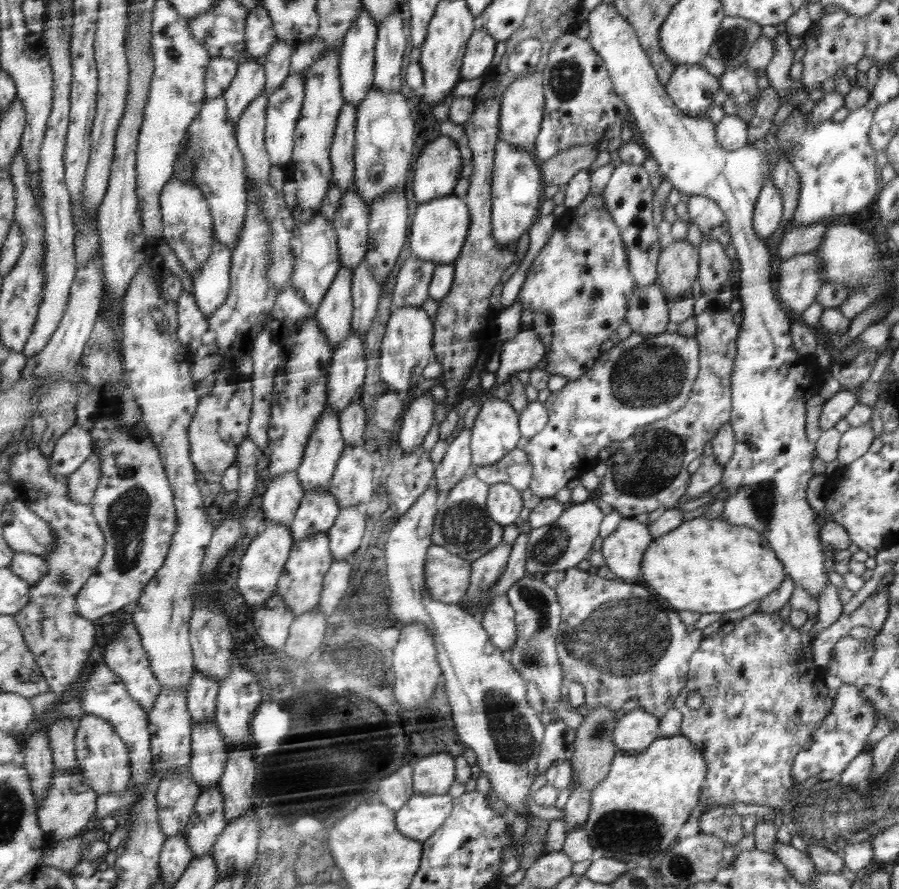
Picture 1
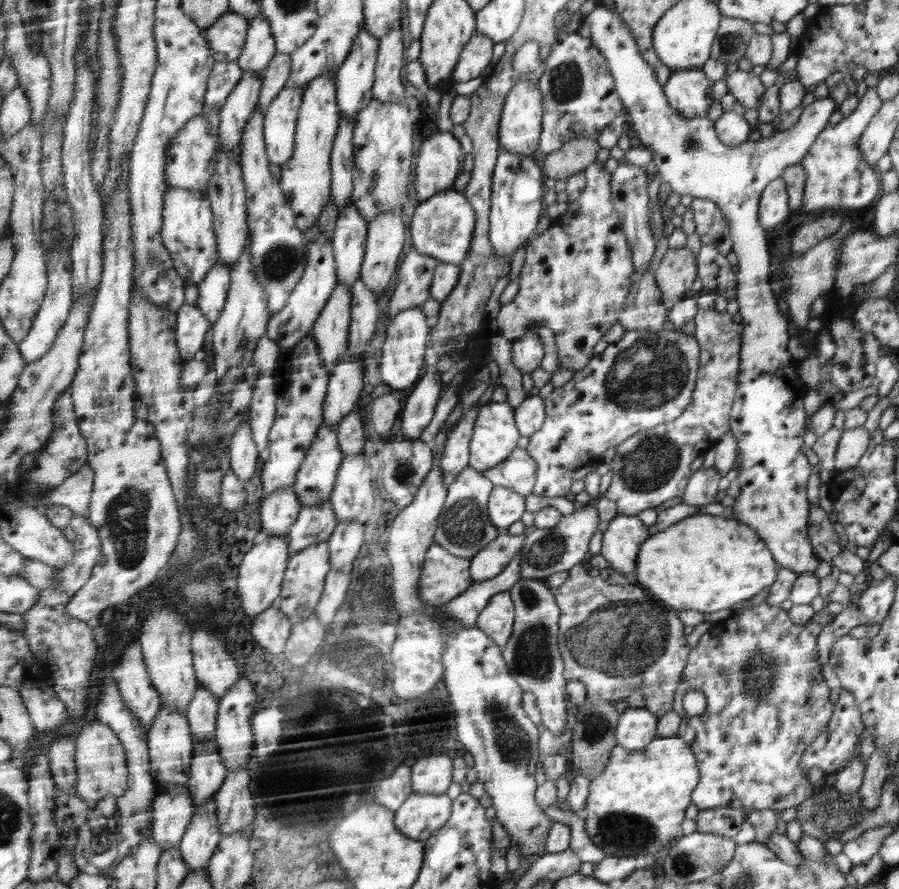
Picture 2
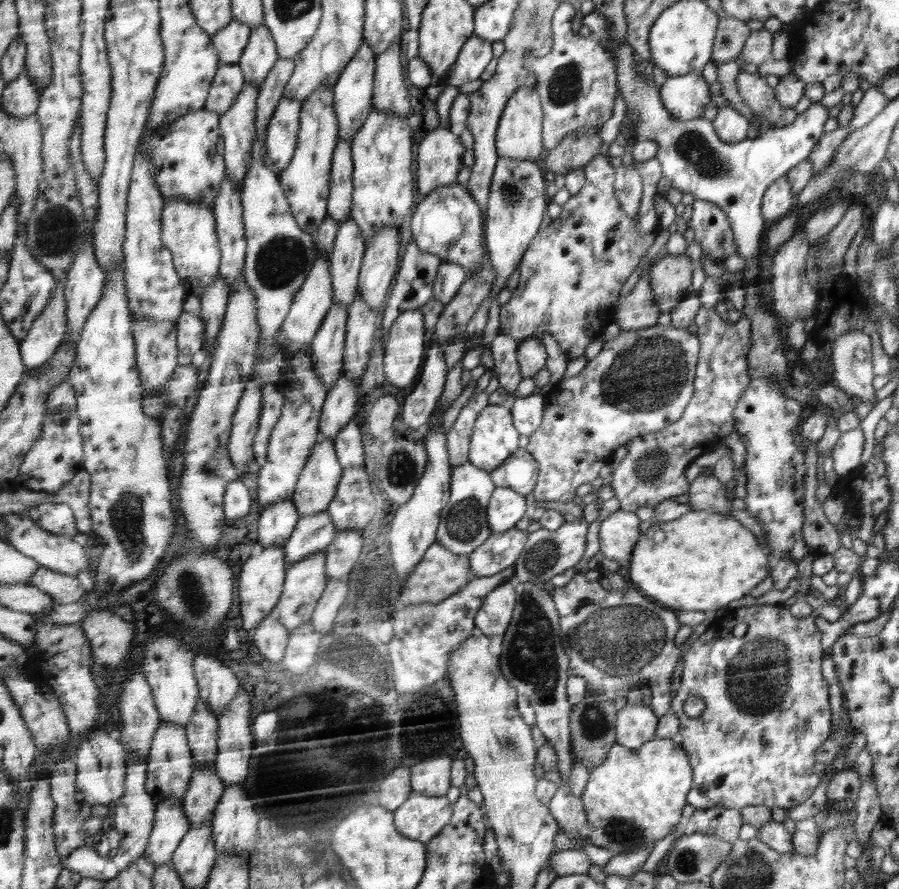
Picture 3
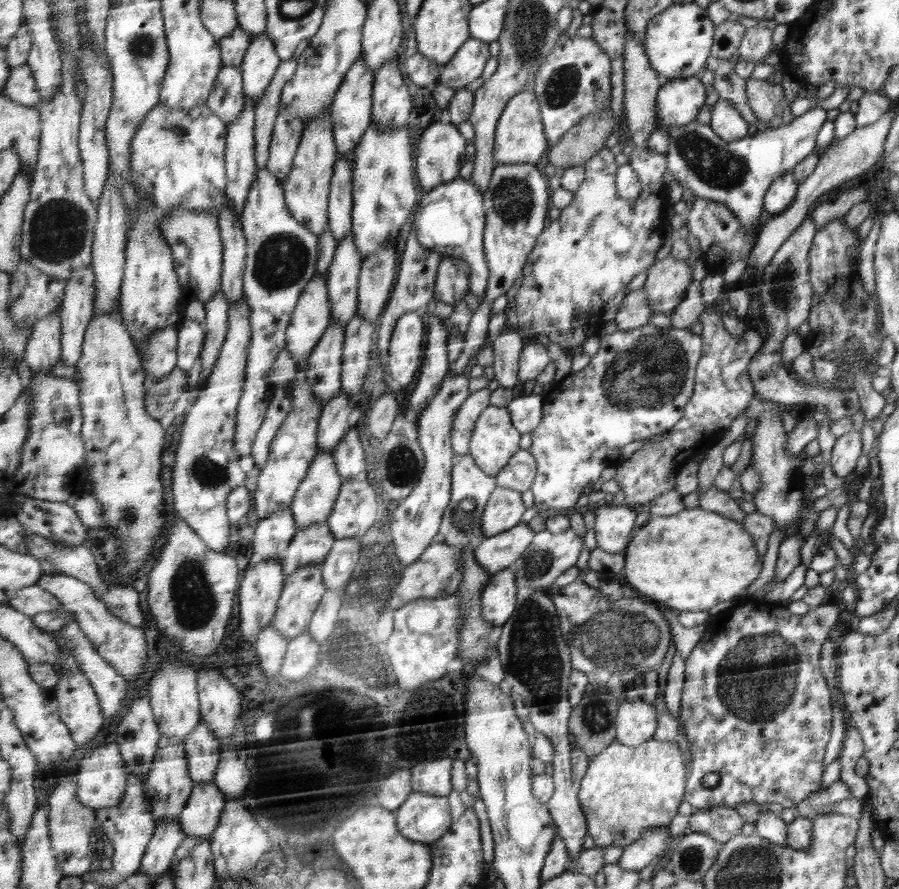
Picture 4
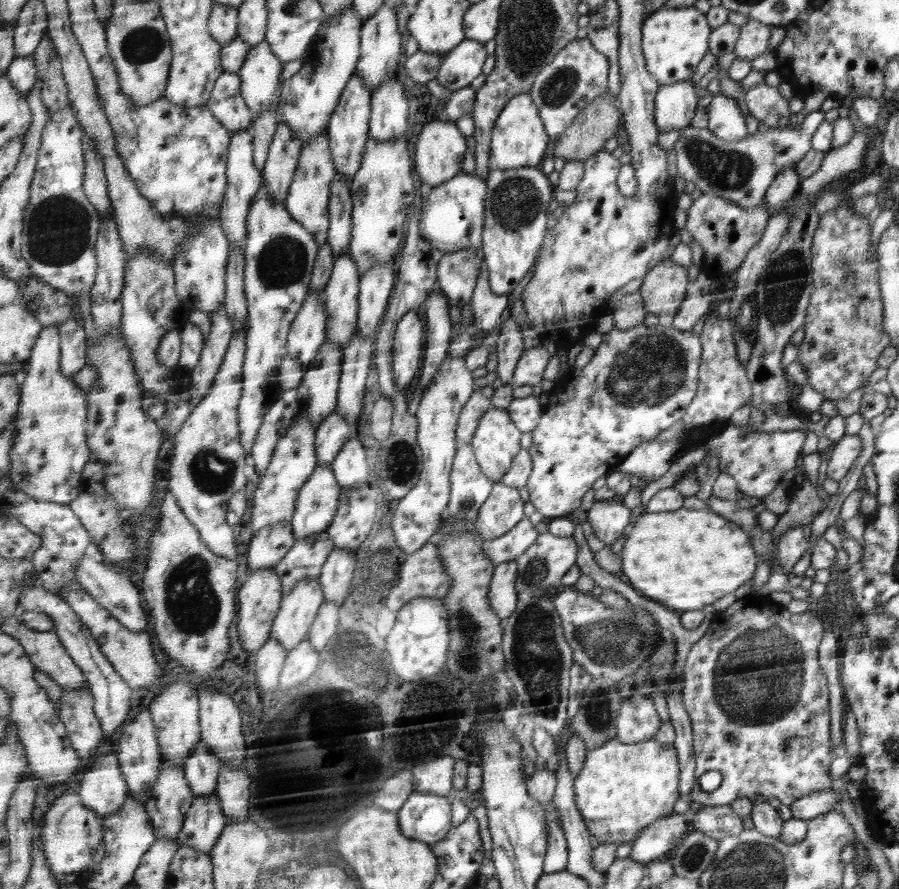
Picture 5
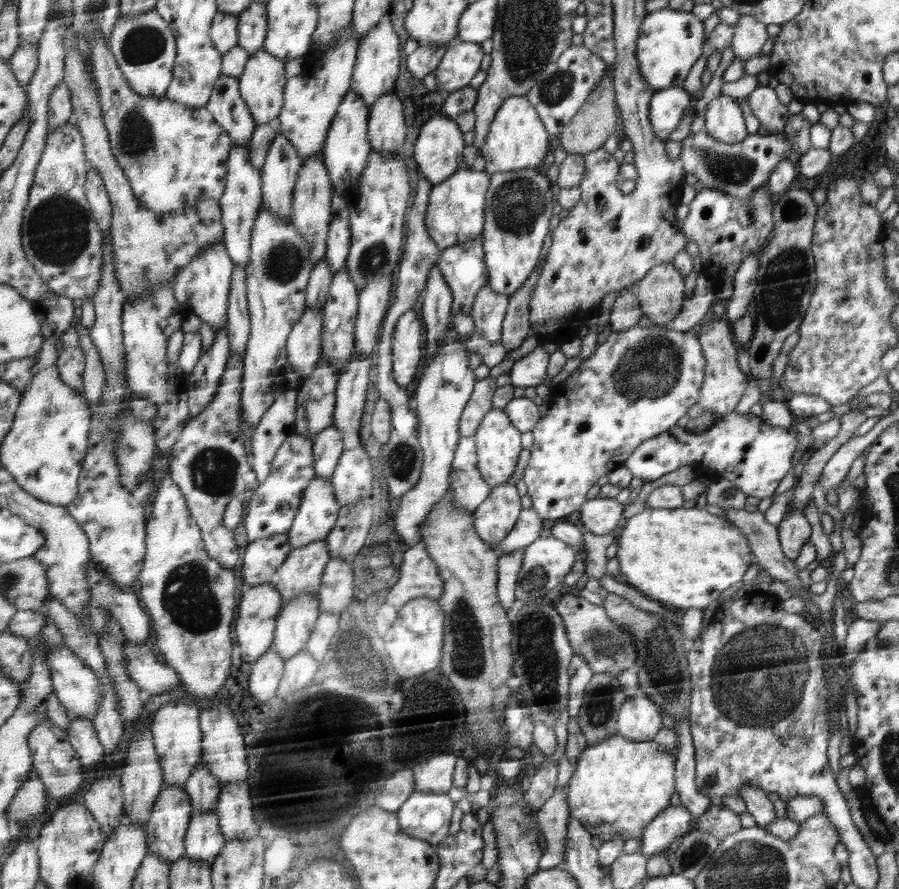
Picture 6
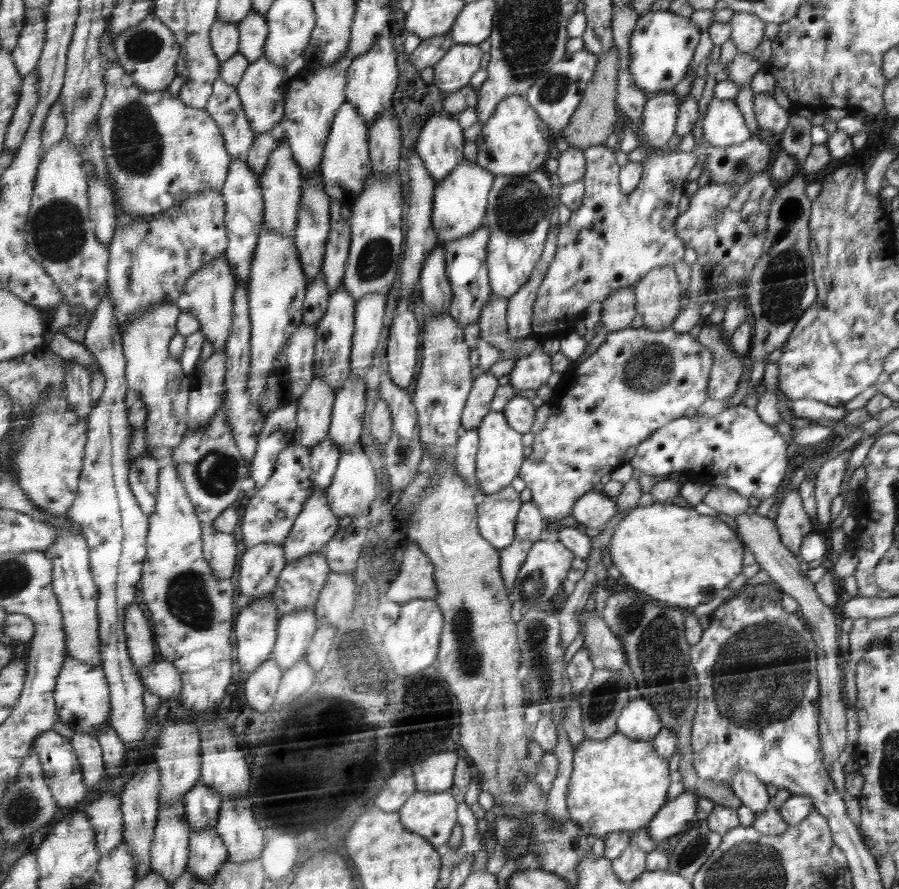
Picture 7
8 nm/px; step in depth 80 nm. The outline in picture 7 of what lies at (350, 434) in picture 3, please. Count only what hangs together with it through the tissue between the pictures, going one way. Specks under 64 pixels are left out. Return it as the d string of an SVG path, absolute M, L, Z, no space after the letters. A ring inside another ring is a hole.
M364 451L343 453L327 494L339 518L360 516L370 509L376 498L376 475Z

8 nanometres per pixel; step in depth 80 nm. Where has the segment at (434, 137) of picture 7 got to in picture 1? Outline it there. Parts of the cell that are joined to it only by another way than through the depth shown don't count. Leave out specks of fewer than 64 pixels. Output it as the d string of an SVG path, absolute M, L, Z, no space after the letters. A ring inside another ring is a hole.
M441 134L429 142L413 167L413 190L417 204L453 194L460 170L462 158L455 139Z

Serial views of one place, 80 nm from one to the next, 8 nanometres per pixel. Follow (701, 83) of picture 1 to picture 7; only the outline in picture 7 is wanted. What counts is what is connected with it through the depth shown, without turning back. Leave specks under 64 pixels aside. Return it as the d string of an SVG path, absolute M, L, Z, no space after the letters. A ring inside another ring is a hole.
M660 91L655 97L646 101L639 124L639 136L649 144L666 148L675 134L678 124L679 106L682 97L673 91Z

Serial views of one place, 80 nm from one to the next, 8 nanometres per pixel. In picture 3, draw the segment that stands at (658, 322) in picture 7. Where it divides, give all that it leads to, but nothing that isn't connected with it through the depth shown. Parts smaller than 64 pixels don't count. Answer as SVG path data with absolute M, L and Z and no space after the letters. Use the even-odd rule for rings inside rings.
M666 254L650 272L650 289L658 311L671 312L679 305L692 280L692 262L686 256Z

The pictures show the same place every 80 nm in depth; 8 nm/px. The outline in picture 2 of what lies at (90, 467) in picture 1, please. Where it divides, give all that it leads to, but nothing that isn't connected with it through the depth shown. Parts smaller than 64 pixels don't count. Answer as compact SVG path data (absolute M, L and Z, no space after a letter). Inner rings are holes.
M87 465L69 476L62 485L48 491L45 502L68 507L78 517L86 517L89 510L89 500L93 489L94 471Z

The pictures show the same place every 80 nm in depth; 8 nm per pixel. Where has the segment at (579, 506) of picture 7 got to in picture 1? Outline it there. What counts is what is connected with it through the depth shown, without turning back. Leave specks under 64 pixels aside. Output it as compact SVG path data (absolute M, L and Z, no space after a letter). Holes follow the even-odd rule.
M624 517L615 532L603 539L605 565L618 578L634 584L640 578L643 558L652 542L650 526L640 524L634 517Z

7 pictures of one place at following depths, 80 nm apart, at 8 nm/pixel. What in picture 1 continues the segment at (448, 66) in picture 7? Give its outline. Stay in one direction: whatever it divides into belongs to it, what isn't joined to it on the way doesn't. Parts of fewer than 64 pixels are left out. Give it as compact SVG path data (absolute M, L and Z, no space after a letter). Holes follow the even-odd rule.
M476 27L474 35L467 42L466 56L463 58L462 80L482 77L482 72L492 64L496 50L496 38L487 30Z

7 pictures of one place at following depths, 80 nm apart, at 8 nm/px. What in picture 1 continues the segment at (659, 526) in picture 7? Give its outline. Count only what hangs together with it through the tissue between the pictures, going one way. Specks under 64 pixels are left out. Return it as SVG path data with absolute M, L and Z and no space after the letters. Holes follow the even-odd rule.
M706 517L683 520L678 528L654 538L643 558L642 571L644 584L665 599L673 610L693 610L700 614L737 611L746 604L770 596L788 576L786 565L759 531Z

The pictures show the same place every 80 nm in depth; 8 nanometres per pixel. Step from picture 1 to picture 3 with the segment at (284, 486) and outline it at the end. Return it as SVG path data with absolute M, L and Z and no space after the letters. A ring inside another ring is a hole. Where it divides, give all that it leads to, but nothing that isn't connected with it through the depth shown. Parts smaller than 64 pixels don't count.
M292 498L276 501L262 509L259 515L257 543L251 556L260 555L267 546L285 547L288 538L295 532L299 517Z

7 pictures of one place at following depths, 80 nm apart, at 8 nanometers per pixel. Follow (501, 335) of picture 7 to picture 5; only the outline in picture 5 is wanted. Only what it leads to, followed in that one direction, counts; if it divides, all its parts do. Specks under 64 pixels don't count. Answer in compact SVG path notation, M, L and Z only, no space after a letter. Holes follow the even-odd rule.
M481 264L479 267L479 281L476 282L474 297L471 299L475 308L474 325L488 335L494 326L499 326L502 313L509 308L510 298L506 295L494 295L490 292L490 276L488 267Z

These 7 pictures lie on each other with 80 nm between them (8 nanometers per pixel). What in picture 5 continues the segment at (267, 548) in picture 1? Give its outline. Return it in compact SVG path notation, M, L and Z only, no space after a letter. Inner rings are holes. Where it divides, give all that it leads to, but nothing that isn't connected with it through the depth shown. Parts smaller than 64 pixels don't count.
M273 568L249 572L248 581L240 589L240 616L238 617L238 636L242 642L242 648L246 652L254 654L262 648L264 643L271 636L271 629L274 628L274 620L279 614L279 608L283 600L282 581Z

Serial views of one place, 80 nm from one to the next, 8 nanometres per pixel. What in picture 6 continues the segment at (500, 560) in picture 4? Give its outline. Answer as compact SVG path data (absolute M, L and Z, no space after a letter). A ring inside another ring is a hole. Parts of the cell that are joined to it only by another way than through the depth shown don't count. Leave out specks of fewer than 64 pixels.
M533 507L524 508L519 514L518 524L508 533L507 538L499 543L498 547L494 547L495 551L498 554L508 554L517 548L526 548L539 537L542 528L542 519Z

